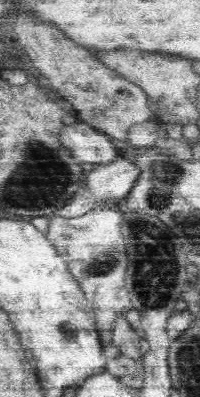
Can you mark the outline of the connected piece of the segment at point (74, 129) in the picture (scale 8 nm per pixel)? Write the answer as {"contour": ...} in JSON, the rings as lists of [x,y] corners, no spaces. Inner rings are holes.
{"contour":[[[84,121],[63,126],[61,142],[77,160],[91,166],[104,165],[121,156],[121,144],[107,132],[95,129]]]}

